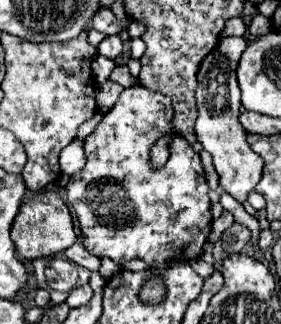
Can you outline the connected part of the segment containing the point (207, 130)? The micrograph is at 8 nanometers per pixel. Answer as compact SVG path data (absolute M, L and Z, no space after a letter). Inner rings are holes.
M230 36L220 40L220 44L204 58L198 70L198 90L196 90L198 120L194 124L196 140L202 144L206 152L212 154L212 164L218 172L220 186L240 204L246 202L248 194L256 188L260 176L264 174L264 160L248 146L246 130L238 122L242 104L240 104L240 90L236 80L236 66L244 48L246 48L244 38Z

